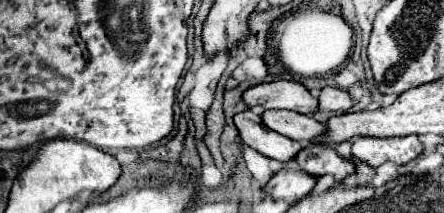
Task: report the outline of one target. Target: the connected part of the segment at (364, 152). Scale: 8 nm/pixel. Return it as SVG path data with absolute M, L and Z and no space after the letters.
M417 135L405 137L357 137L353 141L353 157L379 167L385 161L405 165L423 153L423 143Z

